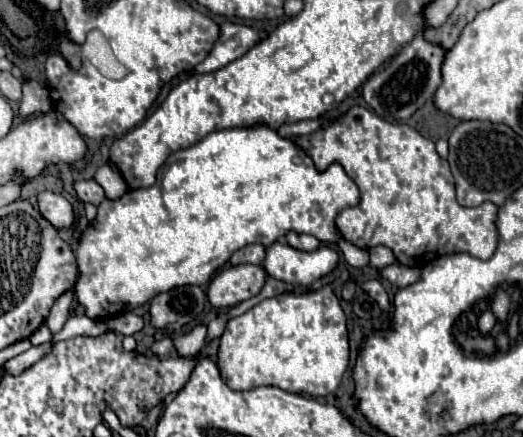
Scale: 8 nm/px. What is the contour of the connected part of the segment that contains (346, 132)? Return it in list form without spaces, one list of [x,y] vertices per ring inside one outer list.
[[[352,107],[336,123],[312,133],[310,139],[296,137],[294,141],[308,151],[320,171],[338,161],[358,183],[360,203],[342,211],[336,219],[342,237],[356,247],[386,245],[408,267],[424,267],[450,253],[470,253],[478,259],[494,255],[498,247],[498,207],[490,201],[480,207],[458,205],[446,159],[436,153],[430,139],[406,123],[390,123],[366,107]]]

